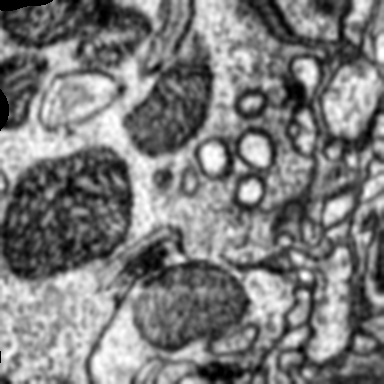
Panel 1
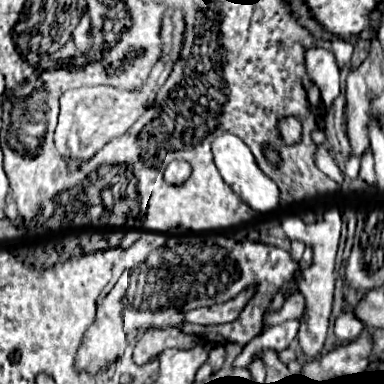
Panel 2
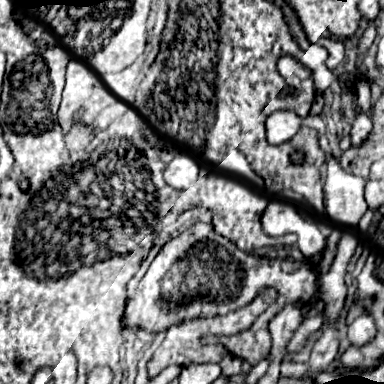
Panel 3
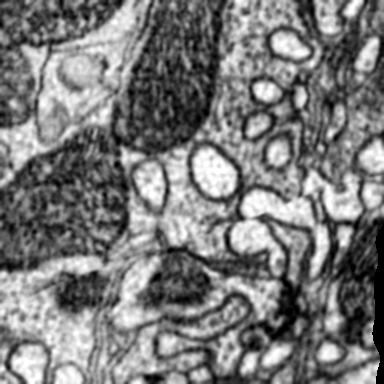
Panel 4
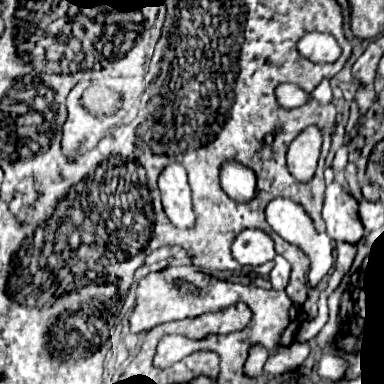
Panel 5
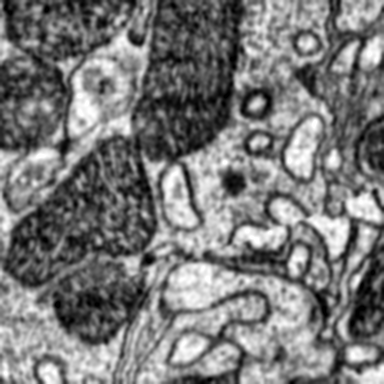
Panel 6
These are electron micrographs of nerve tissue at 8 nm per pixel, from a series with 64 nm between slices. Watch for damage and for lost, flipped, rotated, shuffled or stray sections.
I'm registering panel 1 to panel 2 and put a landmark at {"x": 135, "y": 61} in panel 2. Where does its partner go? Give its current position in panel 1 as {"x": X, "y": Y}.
{"x": 127, "y": 35}

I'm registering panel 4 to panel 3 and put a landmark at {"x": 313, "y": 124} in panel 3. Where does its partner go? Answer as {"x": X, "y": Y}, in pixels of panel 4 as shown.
{"x": 291, "y": 124}

